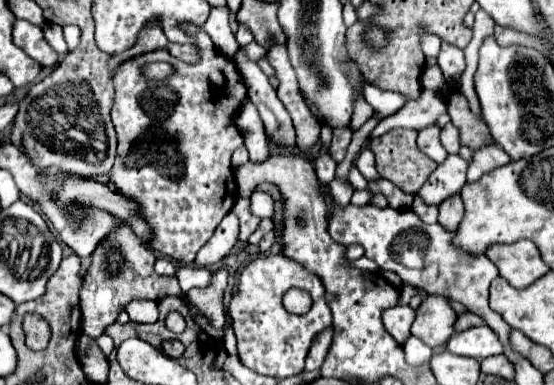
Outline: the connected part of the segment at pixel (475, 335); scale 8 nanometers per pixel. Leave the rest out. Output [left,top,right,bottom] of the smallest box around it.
[448,325,504,359]

